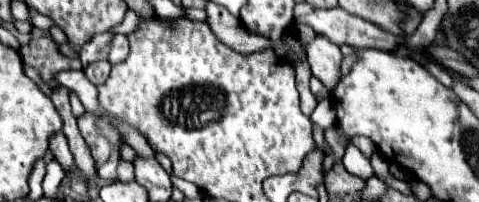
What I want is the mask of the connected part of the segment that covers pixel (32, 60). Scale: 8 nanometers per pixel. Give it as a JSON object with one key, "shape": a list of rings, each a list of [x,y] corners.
{"shape":[[[32,37],[26,45],[22,45],[20,57],[24,65],[30,65],[40,73],[40,79],[44,83],[50,83],[56,73],[64,69],[82,69],[80,59],[62,55],[52,37]]]}

